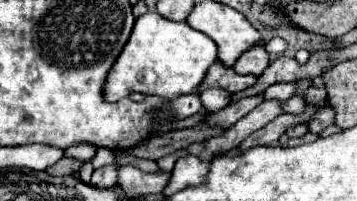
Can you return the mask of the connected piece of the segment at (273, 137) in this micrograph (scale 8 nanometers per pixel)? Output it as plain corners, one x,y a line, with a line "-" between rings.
309,105
307,111
303,115
289,115
289,113
283,113
281,117
277,117
275,121
271,121
267,127
251,133
241,145
239,145
239,151
247,151
251,147
257,147
257,145
273,145
279,141
279,137
287,131
287,127
291,125
297,125
297,123
307,123
315,113
315,107

